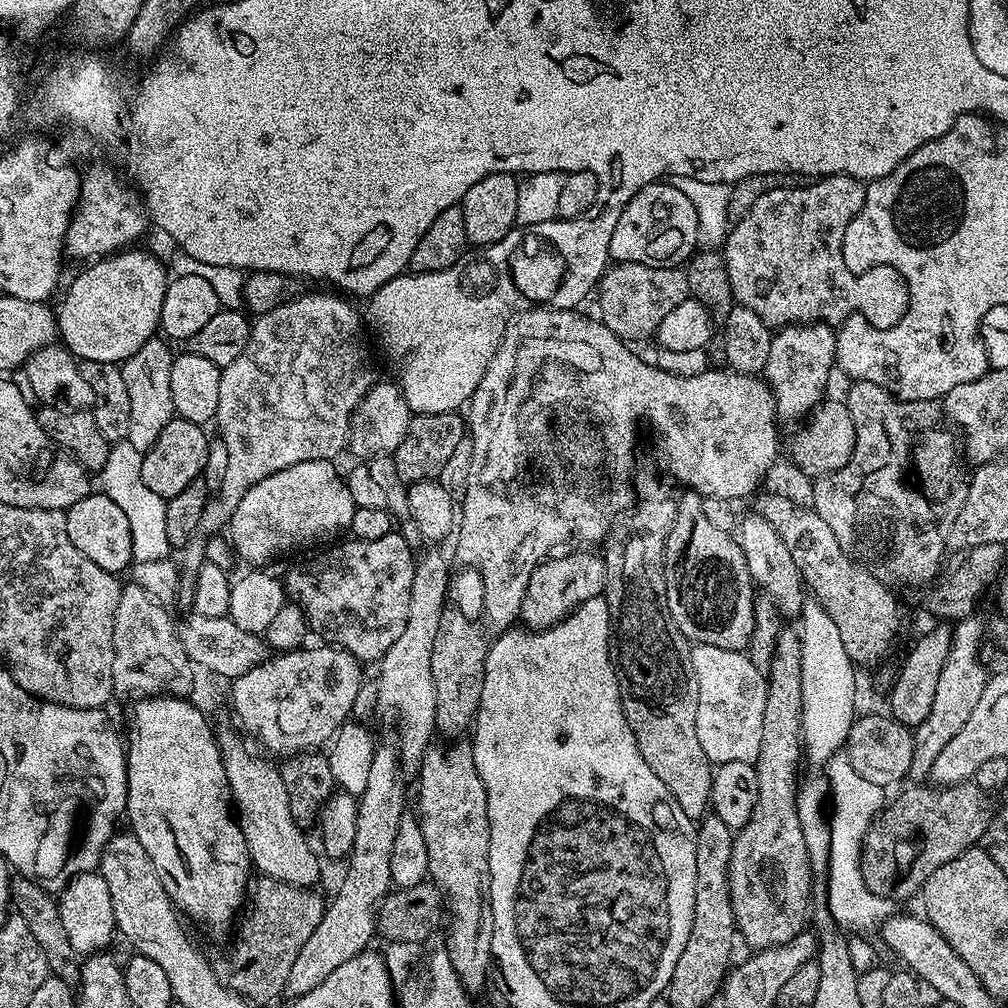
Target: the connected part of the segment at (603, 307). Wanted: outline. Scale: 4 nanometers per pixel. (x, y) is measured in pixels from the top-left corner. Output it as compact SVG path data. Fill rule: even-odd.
M634 262L613 263L611 267L605 271L600 277L598 285L598 296L600 292L600 313L599 319L610 330L614 330L614 334L625 342L633 342L632 340L644 340L655 337L658 326L662 322L662 318L666 318L666 314L670 314L670 310L674 310L674 306L678 306L678 302L689 299L688 291L688 273L680 266L653 266L650 264L635 264Z

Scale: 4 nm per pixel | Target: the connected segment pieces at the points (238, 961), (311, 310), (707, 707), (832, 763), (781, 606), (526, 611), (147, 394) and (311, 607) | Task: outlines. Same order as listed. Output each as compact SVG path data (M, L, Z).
M272 876L255 877L246 896L246 907L234 928L236 937L228 952L228 965L222 968L228 987L252 1001L253 1005L268 1004L283 993L294 953L310 939L310 934L314 934L318 922L322 922L326 900L312 891L316 890L287 884Z
M312 292L297 300L285 299L269 312L259 313L252 324L246 350L222 369L214 424L220 427L218 436L226 446L227 473L220 487L204 503L200 515L201 533L219 533L220 527L231 521L234 510L238 510L238 502L242 502L246 490L262 482L262 478L298 466L298 462L335 461L336 455L345 451L352 415L374 385L374 378L365 321L361 313L359 316L346 301L339 300L344 298L336 296Z
M693 643L692 665L698 682L696 729L702 751L713 765L726 762L753 763L762 746L762 713L766 711L768 681L743 651Z
M833 758L826 765L826 779L830 789L830 862L826 873L828 901L826 907L831 917L836 912L868 912L868 887L864 885L860 869L860 849L872 826L874 817L885 807L885 789L860 778L846 758Z
M753 514L739 521L738 539L742 554L746 558L746 566L752 575L753 585L774 602L781 617L799 617L806 597L806 585L790 550L784 545L782 538L778 538L778 530L770 526L765 516Z
M576 550L568 552L565 556L553 555L543 560L530 574L530 582L526 585L526 598L522 598L522 606L518 617L523 627L540 632L543 628L554 626L562 622L582 602L601 595L606 582L606 566L603 555L592 550Z
M153 338L147 340L142 346L142 350L135 352L132 357L120 364L120 373L122 374L122 379L126 382L126 394L130 394L130 430L128 431L128 442L131 446L134 446L135 450L142 453L148 452L150 446L154 446L154 442L158 442L158 434L162 434L162 430L166 427L166 422L170 422L172 417L176 415L174 410L174 398L170 395L170 366L172 365L172 357L174 355L173 349L168 349L170 347L169 341L164 338Z
M396 530L392 531L390 534L386 534L382 538L374 538L373 540L357 540L355 538L348 538L348 541L346 541L345 544L335 544L336 543L333 543L331 546L328 546L333 546L333 548L328 548L325 550L325 552L320 552L317 554L317 556L312 556L309 558L309 560L304 560L301 562L301 564L294 565L288 573L283 573L282 579L284 581L284 590L287 599L300 605L301 610L304 611L304 616L308 620L309 629L311 629L313 633L321 632L321 634L324 635L326 639L328 639L325 641L327 641L329 645L343 648L344 651L350 653L351 656L355 658L355 660L359 660L361 662L367 662L367 660L372 660L372 662L379 662L380 659L382 659L382 657L384 657L386 654L386 650L390 650L390 646L394 646L395 640L400 637L400 635L402 635L402 630L406 626L406 618L408 617L408 611L410 610L410 586L414 586L414 570L416 569L417 557L414 555L414 549L406 542L406 538L400 535L399 531Z

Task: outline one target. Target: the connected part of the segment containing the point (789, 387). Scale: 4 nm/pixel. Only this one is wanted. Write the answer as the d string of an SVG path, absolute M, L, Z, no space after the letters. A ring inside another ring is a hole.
M789 324L775 333L770 342L770 358L766 358L762 376L769 388L772 397L776 399L776 414L781 421L796 420L800 422L808 413L825 399L824 387L828 384L828 375L836 368L836 332L833 325L825 324Z

